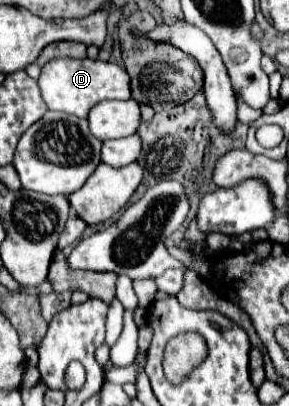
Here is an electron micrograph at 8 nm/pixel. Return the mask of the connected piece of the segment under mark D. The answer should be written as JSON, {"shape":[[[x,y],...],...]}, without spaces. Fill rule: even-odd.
{"shape":[[[53,59],[45,63],[39,75],[41,95],[51,111],[63,111],[75,117],[87,117],[89,109],[105,99],[129,99],[129,75],[115,63],[105,63],[99,59]]]}

